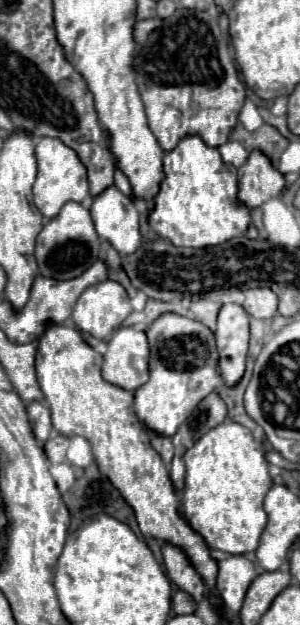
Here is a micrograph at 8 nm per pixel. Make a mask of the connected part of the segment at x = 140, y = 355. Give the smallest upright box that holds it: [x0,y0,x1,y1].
[102,327,148,391]

